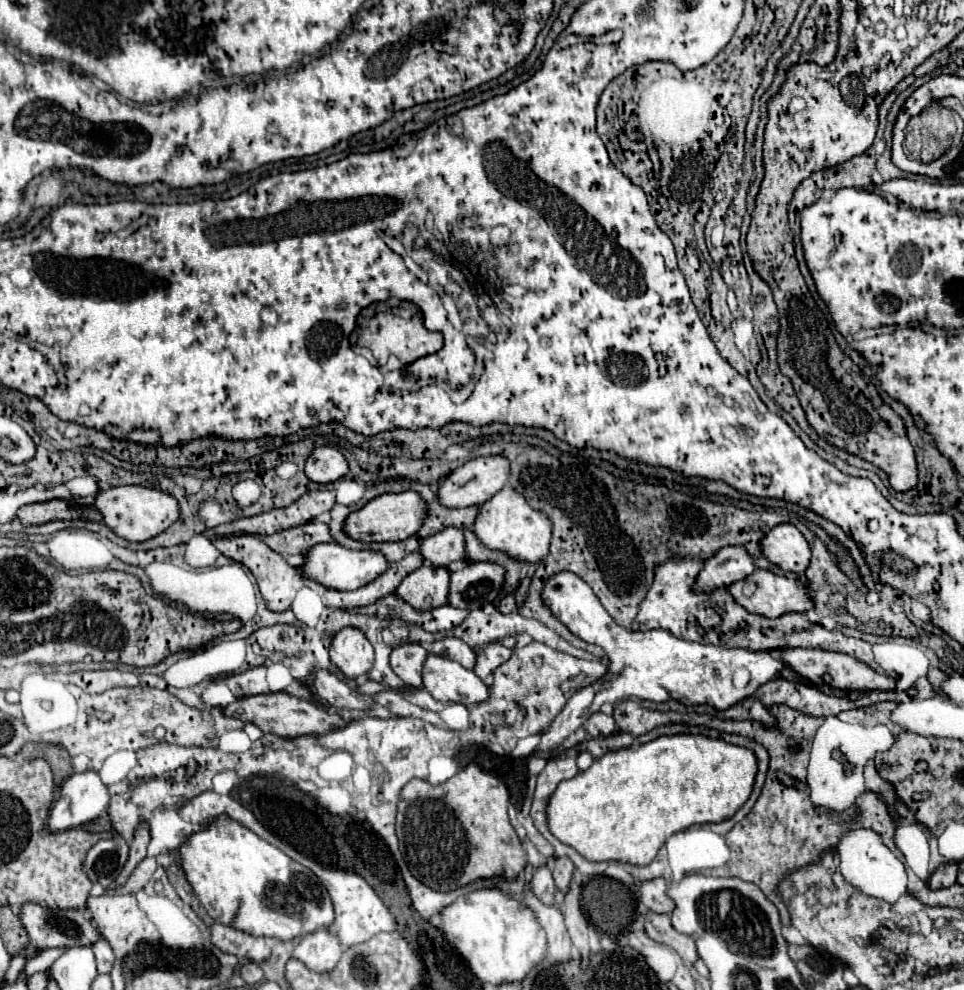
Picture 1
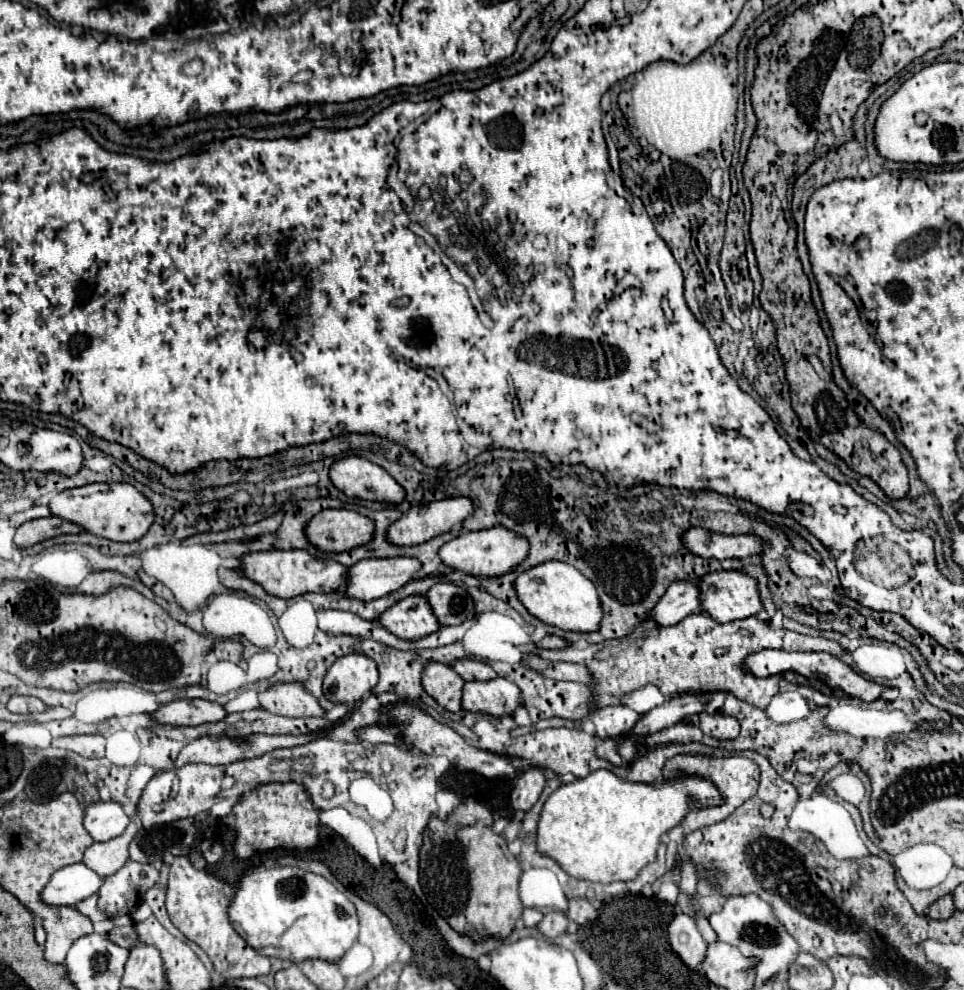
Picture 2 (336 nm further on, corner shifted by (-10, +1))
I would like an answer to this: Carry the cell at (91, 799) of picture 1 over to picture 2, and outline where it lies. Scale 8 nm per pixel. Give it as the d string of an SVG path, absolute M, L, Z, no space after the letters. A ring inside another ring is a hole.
M92 803L84 809L84 827L94 841L110 841L124 833L130 817L124 813L122 805L110 803Z

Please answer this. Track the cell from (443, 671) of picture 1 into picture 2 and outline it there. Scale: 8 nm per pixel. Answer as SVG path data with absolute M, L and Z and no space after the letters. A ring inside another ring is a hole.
M496 677L490 681L472 681L464 685L462 707L490 717L508 717L522 705L516 683Z

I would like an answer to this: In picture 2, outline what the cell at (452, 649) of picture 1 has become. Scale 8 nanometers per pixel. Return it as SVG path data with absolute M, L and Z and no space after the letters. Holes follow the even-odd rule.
M466 657L466 659L456 661L452 667L464 681L490 681L490 679L498 677L496 671L480 659L468 659Z

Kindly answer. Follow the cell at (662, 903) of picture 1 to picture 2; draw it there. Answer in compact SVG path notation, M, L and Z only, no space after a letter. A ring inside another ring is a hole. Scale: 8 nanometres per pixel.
M676 913L670 927L670 943L672 949L680 955L680 959L692 969L698 971L698 967L704 963L706 957L706 941L702 939L696 923L684 915L684 913Z

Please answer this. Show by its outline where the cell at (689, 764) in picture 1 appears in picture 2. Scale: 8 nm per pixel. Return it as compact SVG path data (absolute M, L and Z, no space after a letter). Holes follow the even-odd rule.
M608 769L592 771L586 779L576 779L572 783L560 785L544 803L538 821L536 833L536 849L540 855L552 857L570 877L594 881L594 883L612 883L612 881L630 881L656 859L656 849L660 837L676 827L686 811L688 799L694 799L696 805L708 807L722 803L720 791L702 777L684 777L676 781L668 781L662 785L644 785L644 783L628 783Z

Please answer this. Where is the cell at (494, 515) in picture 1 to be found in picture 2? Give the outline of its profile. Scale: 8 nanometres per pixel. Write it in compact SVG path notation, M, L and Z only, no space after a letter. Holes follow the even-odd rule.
M492 527L486 531L460 533L456 539L442 545L438 555L444 565L456 571L462 571L474 577L496 577L516 567L528 555L528 541L504 527Z

